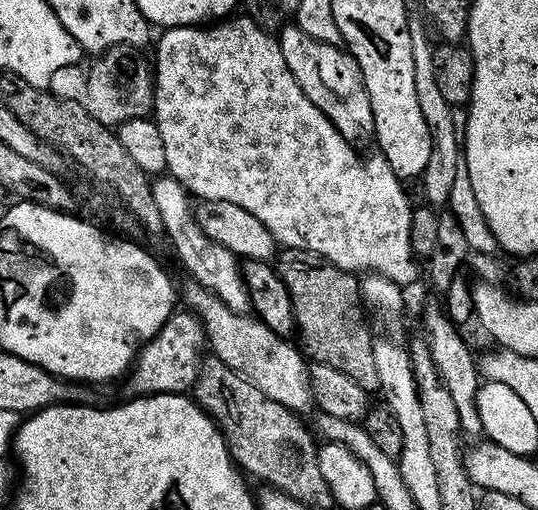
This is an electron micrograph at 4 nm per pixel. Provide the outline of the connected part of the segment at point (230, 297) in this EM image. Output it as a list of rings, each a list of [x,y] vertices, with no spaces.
[[[161,174],[152,181],[153,201],[161,215],[161,225],[164,228],[164,235],[169,236],[173,243],[173,248],[177,251],[177,256],[181,259],[186,270],[190,272],[192,279],[198,284],[202,284],[208,292],[214,292],[229,308],[245,310],[250,307],[249,291],[245,285],[245,279],[241,276],[241,264],[238,257],[233,255],[227,246],[221,246],[199,226],[195,215],[194,205],[189,205],[191,201],[190,193],[186,192],[173,176]]]

